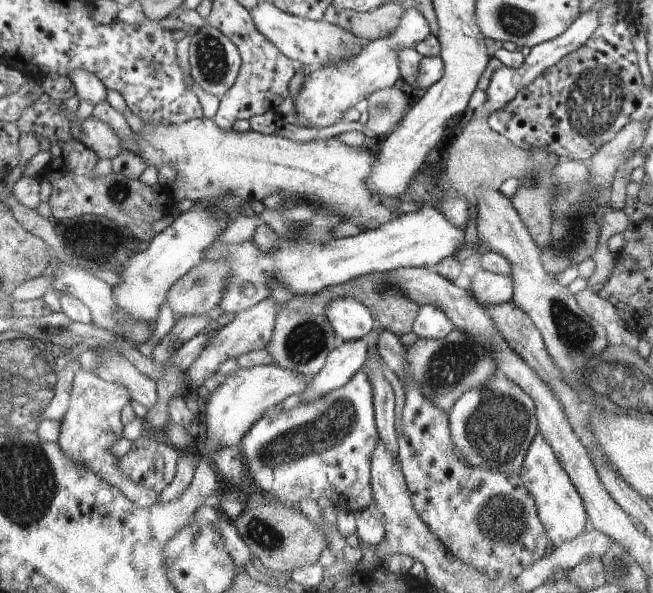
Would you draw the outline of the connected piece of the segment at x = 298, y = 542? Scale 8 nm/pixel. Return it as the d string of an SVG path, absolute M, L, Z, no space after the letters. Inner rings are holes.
M281 501L263 502L255 508L247 509L233 522L242 539L252 550L254 557L269 572L294 572L296 568L315 565L319 562L319 554L327 548L325 534L307 520L307 516L296 506L288 506ZM307 552L317 556L307 556Z

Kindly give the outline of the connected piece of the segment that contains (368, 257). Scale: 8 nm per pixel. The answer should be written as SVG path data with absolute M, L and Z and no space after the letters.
M426 204L419 211L405 213L398 219L381 225L379 228L363 230L352 237L334 238L325 243L321 241L288 240L282 244L283 246L289 246L289 248L299 246L301 250L297 250L297 252L272 252L265 253L266 255L264 255L264 252L251 252L253 248L255 250L259 248L255 243L241 243L237 246L239 252L235 252L235 243L219 243L214 244L208 250L206 259L218 261L220 258L227 258L227 264L233 268L234 276L233 282L229 284L220 306L224 312L240 313L259 304L264 298L271 298L271 277L274 277L282 285L281 287L288 289L292 297L309 296L317 292L323 292L323 288L327 288L327 286L349 282L349 280L359 278L359 276L369 274L369 272L393 272L411 267L434 269L441 260L455 255L464 240L465 229L459 228L458 225L451 222L435 206Z

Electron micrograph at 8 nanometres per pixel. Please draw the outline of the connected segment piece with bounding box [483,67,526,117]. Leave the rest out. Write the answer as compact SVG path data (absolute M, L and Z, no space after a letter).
M509 67L500 68L490 82L490 87L485 91L487 100L483 107L486 109L487 116L504 109L526 86L519 84L521 80L515 78L517 69Z

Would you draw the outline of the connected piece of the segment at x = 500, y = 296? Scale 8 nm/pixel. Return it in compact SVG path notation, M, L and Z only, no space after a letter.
M481 268L471 278L469 291L486 308L500 305L514 300L514 280Z

